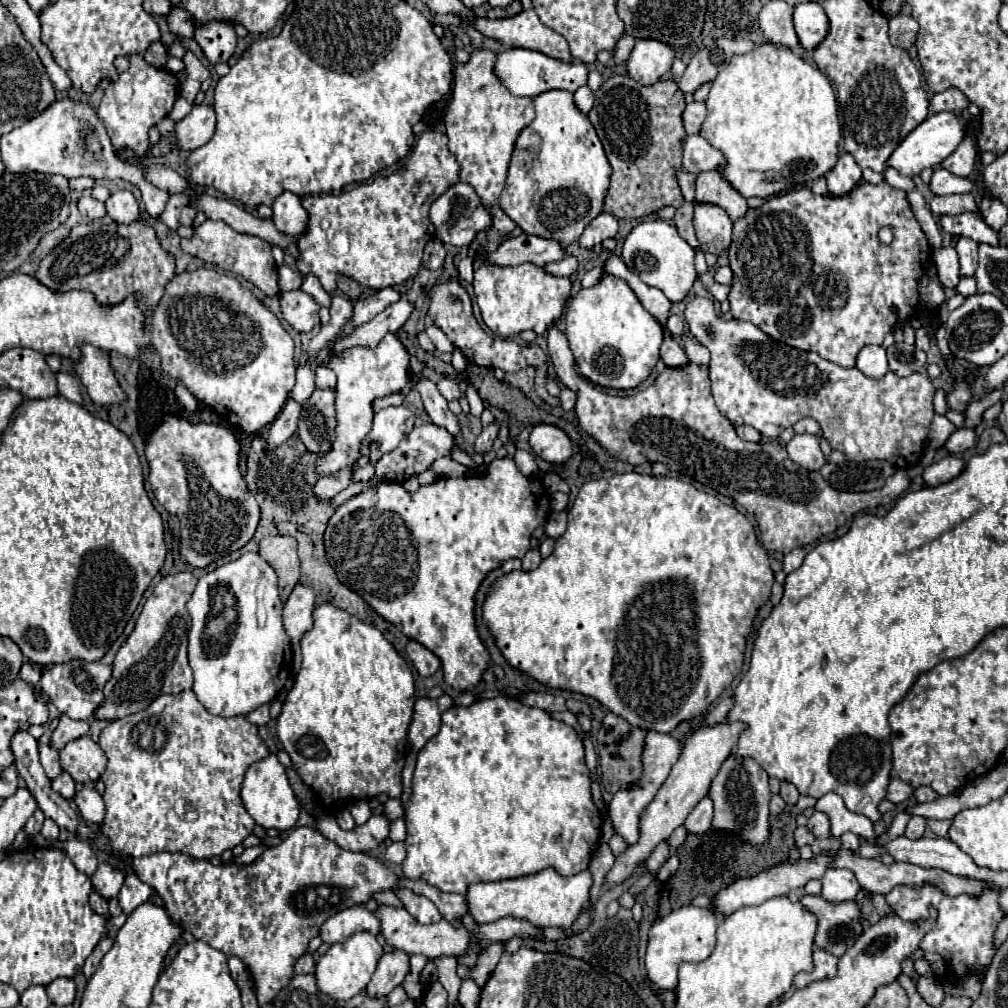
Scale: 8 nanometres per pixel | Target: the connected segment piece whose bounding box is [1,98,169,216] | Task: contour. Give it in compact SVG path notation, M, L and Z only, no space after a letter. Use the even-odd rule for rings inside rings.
M63 98L53 102L37 118L25 122L23 126L11 130L11 134L1 136L1 158L5 172L43 172L43 174L61 174L65 178L123 178L135 184L141 190L145 212L149 216L159 216L169 200L169 194L155 188L143 178L139 166L129 166L117 158L113 152L109 134L99 120L97 112L91 110L85 102L73 102Z

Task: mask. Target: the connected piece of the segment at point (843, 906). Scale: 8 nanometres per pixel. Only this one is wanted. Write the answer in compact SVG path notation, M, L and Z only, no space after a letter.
M801 896L801 904L805 908L809 908L817 918L819 918L819 926L817 926L817 934L815 934L815 944L819 948L823 948L825 952L831 952L835 956L843 956L843 952L855 944L855 918L857 918L857 938L863 932L861 926L861 906L855 900L847 900L847 902L839 902L839 904L831 904L827 900L823 900L823 896Z

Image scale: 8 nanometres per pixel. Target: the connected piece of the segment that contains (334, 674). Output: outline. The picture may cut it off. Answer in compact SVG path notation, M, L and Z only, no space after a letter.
M321 604L313 610L313 620L313 628L301 638L303 664L277 716L277 736L299 778L317 792L327 810L337 810L337 802L369 800L377 794L399 798L407 728L413 720L415 706L413 672L375 626L361 622L345 610Z

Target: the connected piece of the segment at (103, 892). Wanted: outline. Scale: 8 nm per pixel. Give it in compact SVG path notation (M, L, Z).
M101 862L97 872L91 876L91 884L95 888L95 892L99 892L99 896L103 898L115 898L121 890L121 884L125 880L125 874L117 868L117 866L111 866L107 862Z

